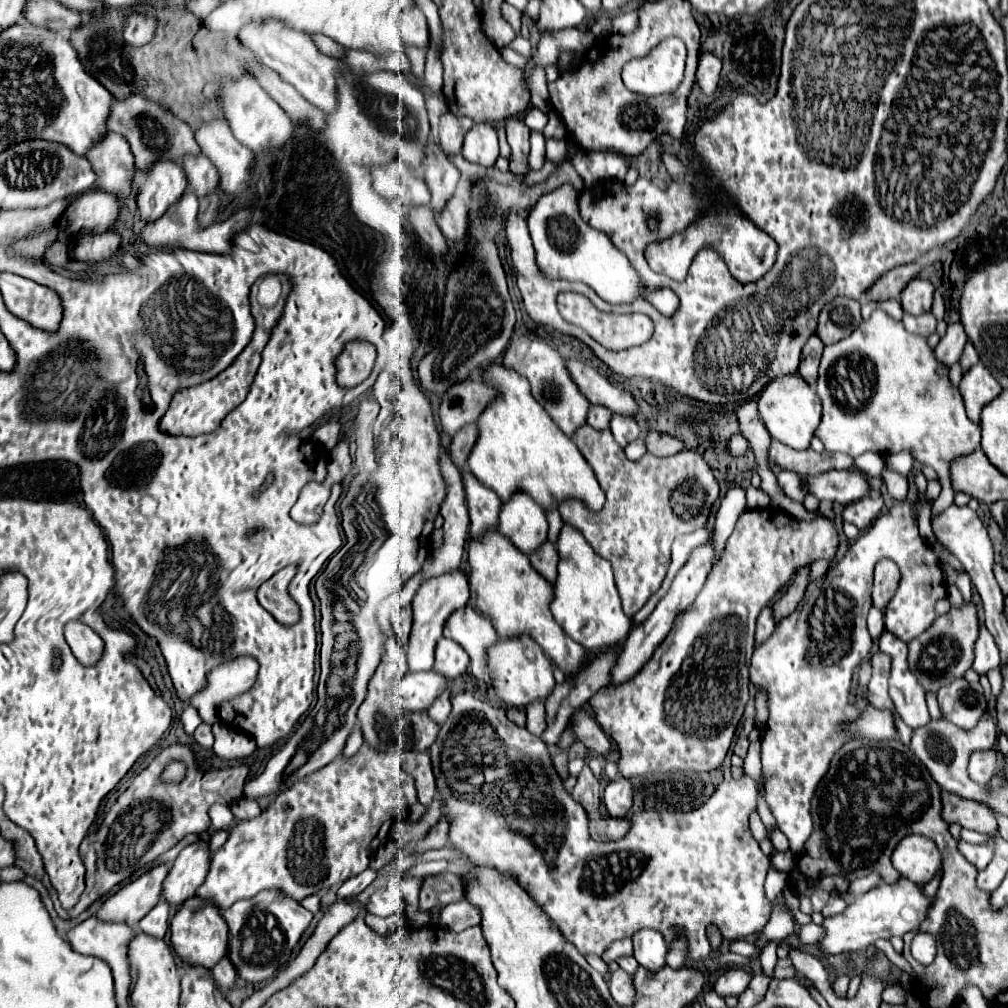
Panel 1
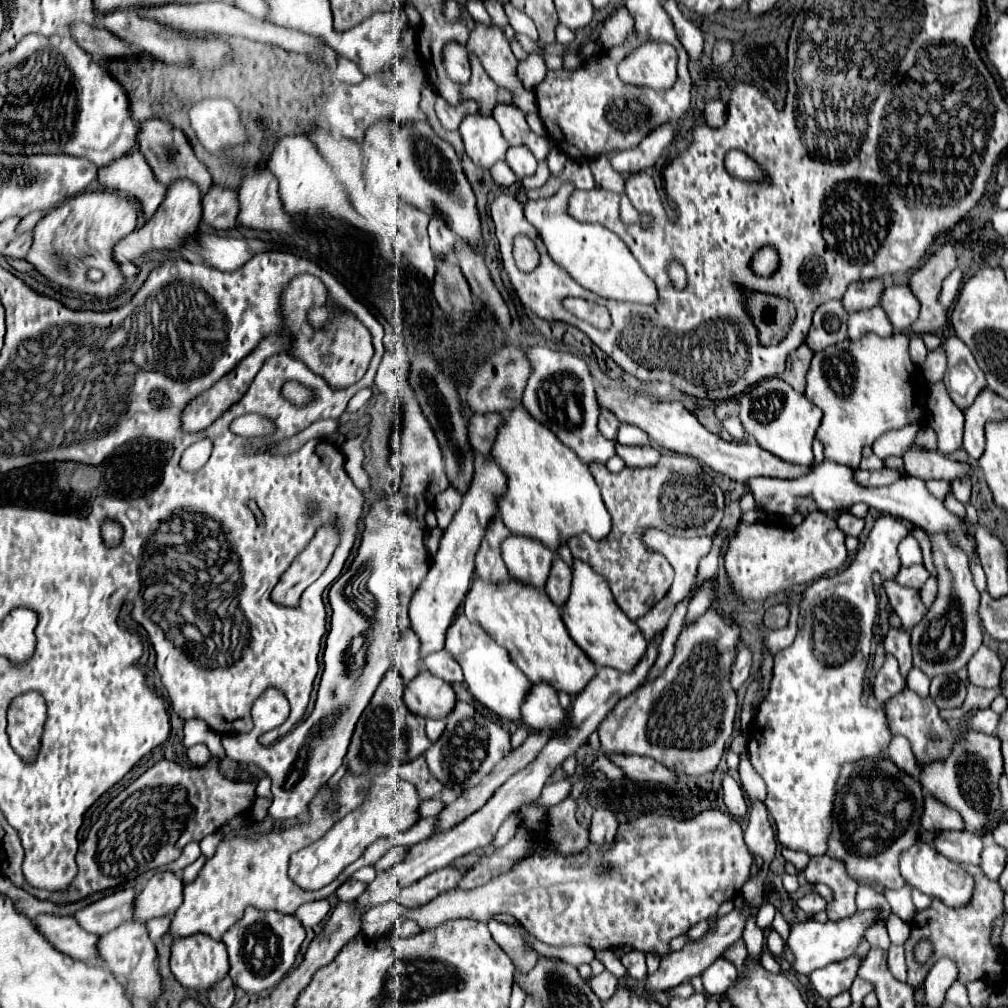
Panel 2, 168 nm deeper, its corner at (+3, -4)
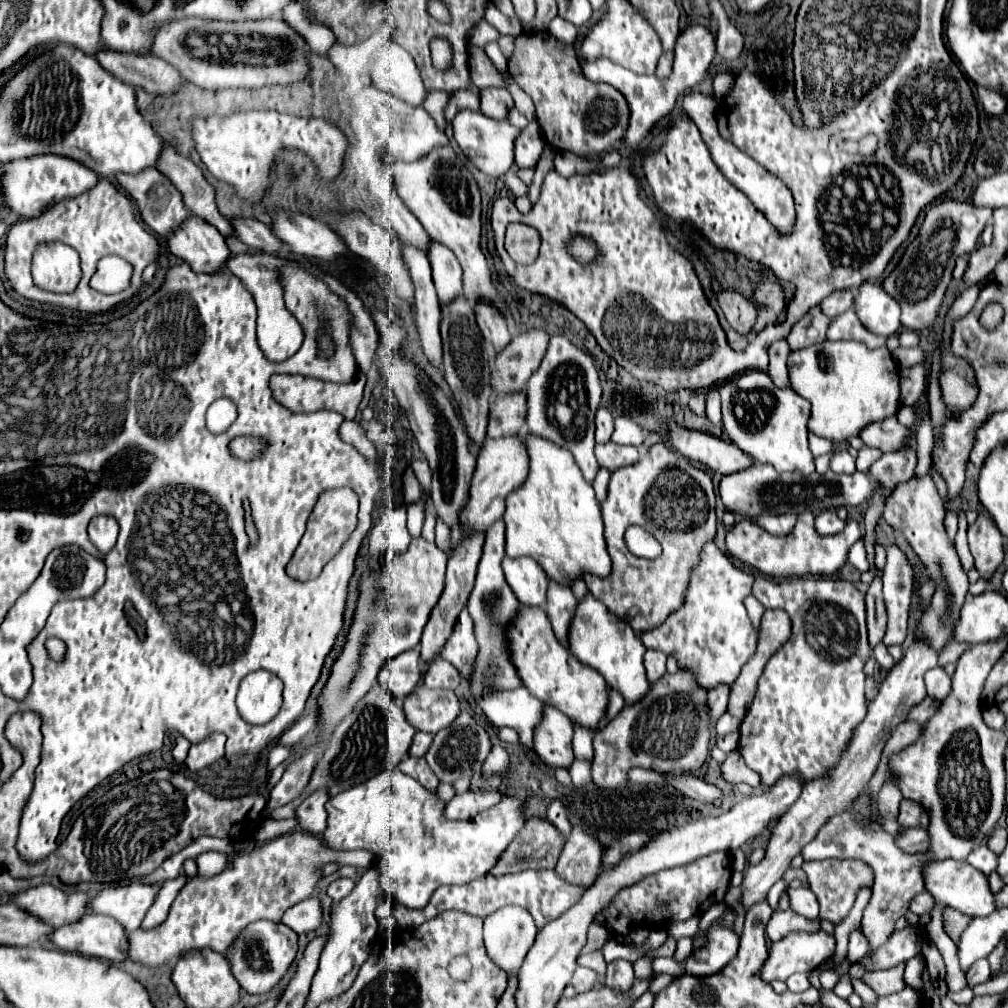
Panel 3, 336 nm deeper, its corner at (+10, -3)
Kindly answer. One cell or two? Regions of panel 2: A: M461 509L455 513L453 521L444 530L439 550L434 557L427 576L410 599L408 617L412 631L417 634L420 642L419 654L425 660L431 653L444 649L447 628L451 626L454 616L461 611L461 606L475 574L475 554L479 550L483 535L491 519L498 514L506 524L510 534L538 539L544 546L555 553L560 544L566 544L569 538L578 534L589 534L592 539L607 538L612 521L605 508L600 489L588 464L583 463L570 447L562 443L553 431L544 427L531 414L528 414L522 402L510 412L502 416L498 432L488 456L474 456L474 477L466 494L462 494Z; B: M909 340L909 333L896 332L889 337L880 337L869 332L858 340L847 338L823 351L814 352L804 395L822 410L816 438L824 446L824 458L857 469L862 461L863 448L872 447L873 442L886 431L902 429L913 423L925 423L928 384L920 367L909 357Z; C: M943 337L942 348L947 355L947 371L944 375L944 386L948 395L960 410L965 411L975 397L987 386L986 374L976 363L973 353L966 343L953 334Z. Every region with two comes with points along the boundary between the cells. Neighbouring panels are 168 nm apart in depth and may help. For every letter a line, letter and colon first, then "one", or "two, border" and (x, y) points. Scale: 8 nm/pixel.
A: two, border (488, 456), (496, 462), (505, 474), (505, 491), (496, 500), (498, 513)
B: one
C: one

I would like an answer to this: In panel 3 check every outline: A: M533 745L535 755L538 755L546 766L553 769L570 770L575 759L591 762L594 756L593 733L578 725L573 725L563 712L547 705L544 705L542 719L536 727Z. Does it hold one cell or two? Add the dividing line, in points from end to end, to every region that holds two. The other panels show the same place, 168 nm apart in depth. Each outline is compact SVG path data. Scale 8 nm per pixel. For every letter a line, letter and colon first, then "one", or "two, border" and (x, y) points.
A: two, border (574, 725), (572, 751), (575, 758)

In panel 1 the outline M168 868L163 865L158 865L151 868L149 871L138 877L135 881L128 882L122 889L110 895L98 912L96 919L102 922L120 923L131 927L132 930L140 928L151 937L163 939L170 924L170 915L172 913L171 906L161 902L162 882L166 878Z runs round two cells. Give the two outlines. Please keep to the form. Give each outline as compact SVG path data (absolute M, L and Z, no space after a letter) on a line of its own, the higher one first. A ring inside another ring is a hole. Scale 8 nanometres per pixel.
M164 864L158 865L135 881L128 882L102 903L96 913L96 919L125 924L132 930L137 929L138 922L161 902L162 882L167 871L169 870Z
M159 902L138 922L137 928L151 937L163 939L169 929L172 908L165 902Z

